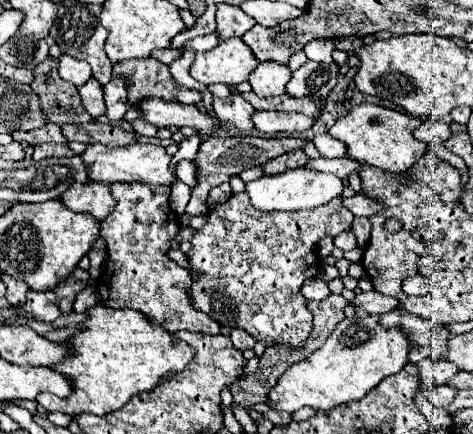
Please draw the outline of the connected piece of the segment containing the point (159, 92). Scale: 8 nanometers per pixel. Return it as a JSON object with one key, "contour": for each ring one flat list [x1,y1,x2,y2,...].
{"contour":[[153,58,143,60,125,60,119,64,113,64,113,76,123,76,129,102,127,106,137,108,139,102,149,98,163,98,173,100,181,104,197,104,201,100,201,94,197,90,189,90,179,86,171,74,169,68]]}

